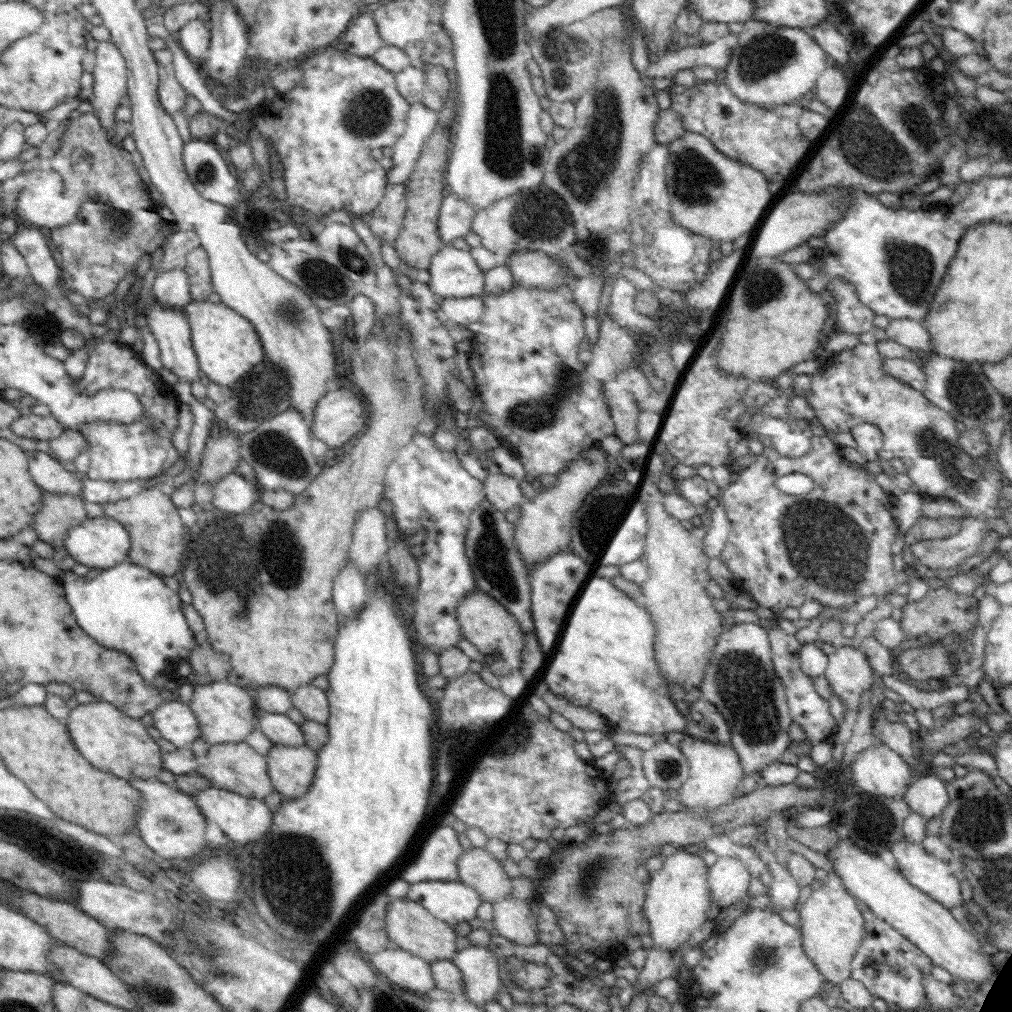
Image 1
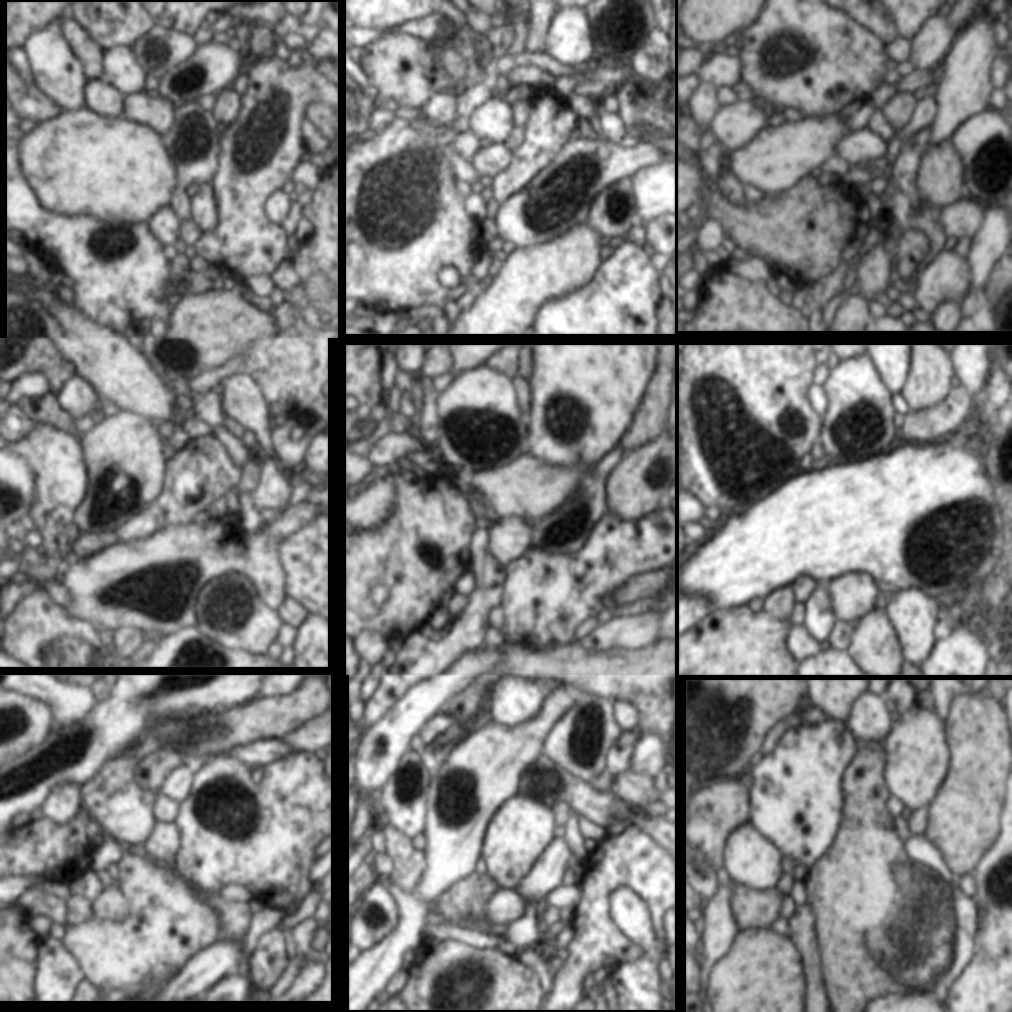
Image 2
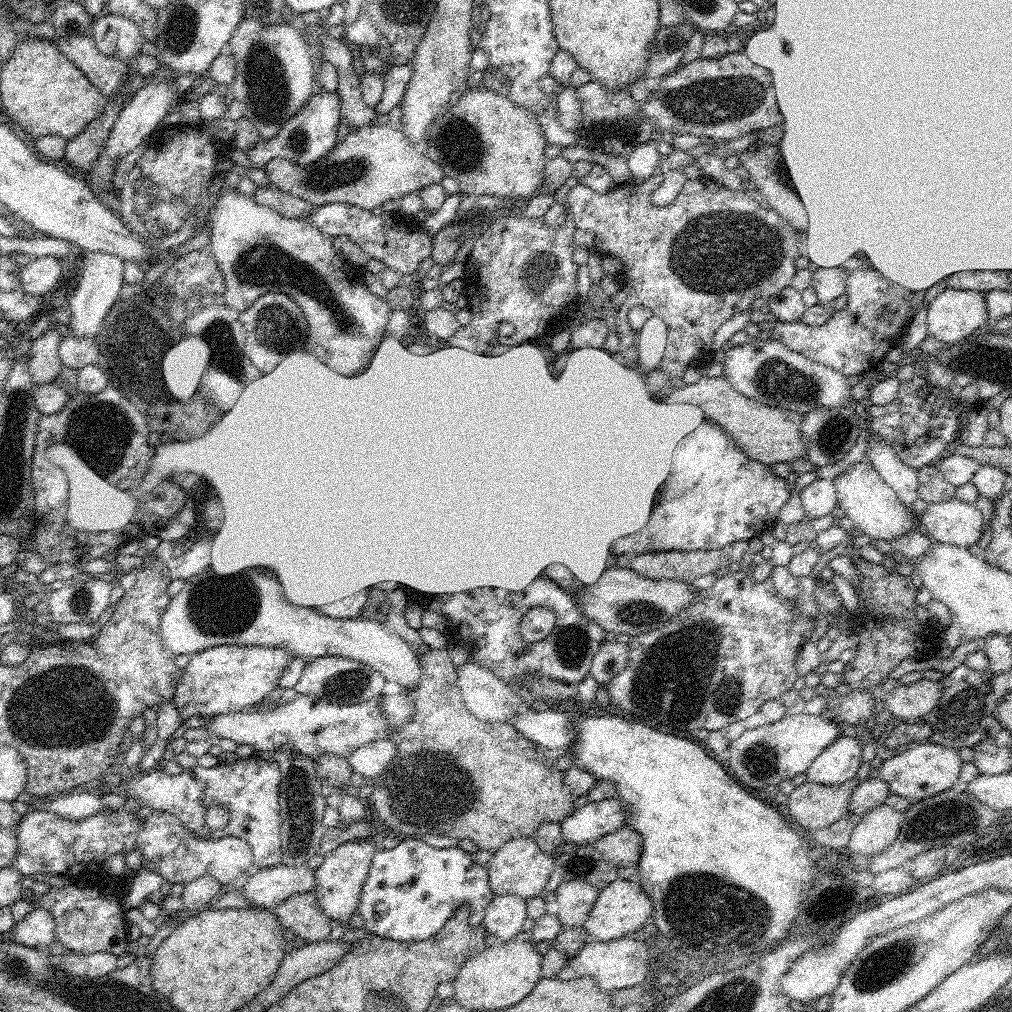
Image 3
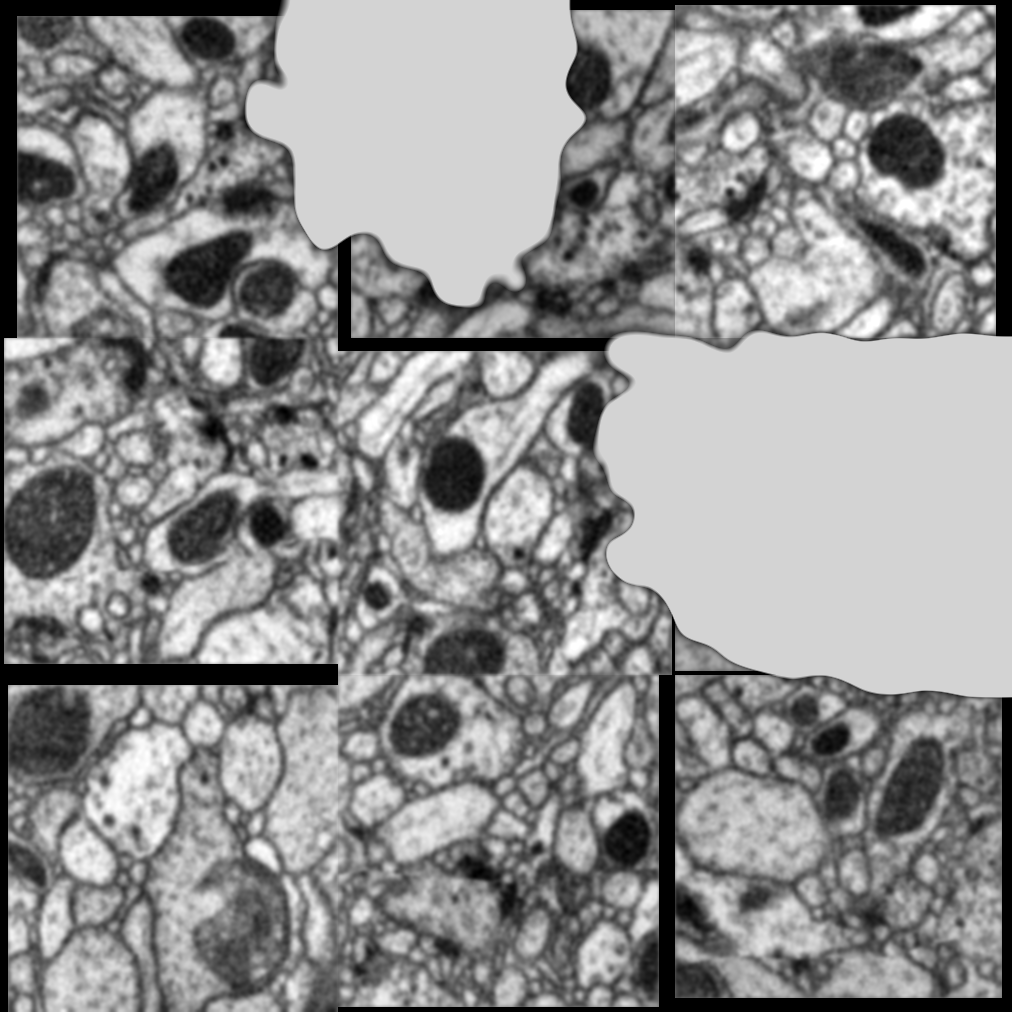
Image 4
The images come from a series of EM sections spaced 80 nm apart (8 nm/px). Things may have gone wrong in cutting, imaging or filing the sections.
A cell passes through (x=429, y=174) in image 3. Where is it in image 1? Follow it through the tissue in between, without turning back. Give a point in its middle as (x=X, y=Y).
(x=714, y=198)

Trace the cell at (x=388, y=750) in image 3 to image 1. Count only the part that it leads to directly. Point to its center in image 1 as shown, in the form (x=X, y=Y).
(x=235, y=494)

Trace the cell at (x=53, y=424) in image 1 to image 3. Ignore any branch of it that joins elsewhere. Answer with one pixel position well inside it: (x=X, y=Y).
(x=198, y=893)

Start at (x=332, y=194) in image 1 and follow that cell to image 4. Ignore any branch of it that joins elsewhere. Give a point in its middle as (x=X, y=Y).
(x=944, y=174)

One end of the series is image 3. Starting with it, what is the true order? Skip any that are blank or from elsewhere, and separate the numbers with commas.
3, 4, 2, 1

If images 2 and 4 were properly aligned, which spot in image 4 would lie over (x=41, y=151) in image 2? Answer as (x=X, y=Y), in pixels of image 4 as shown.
(x=688, y=810)

